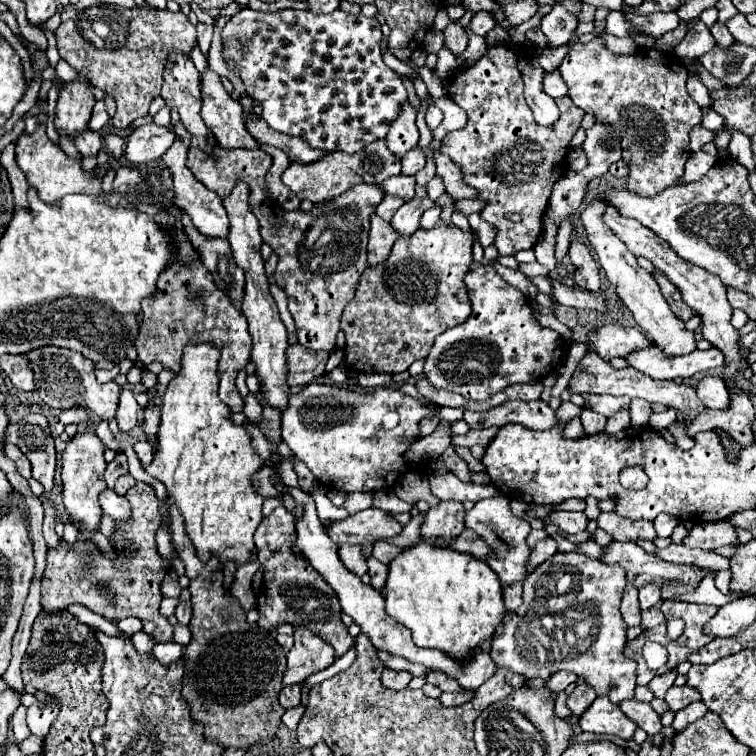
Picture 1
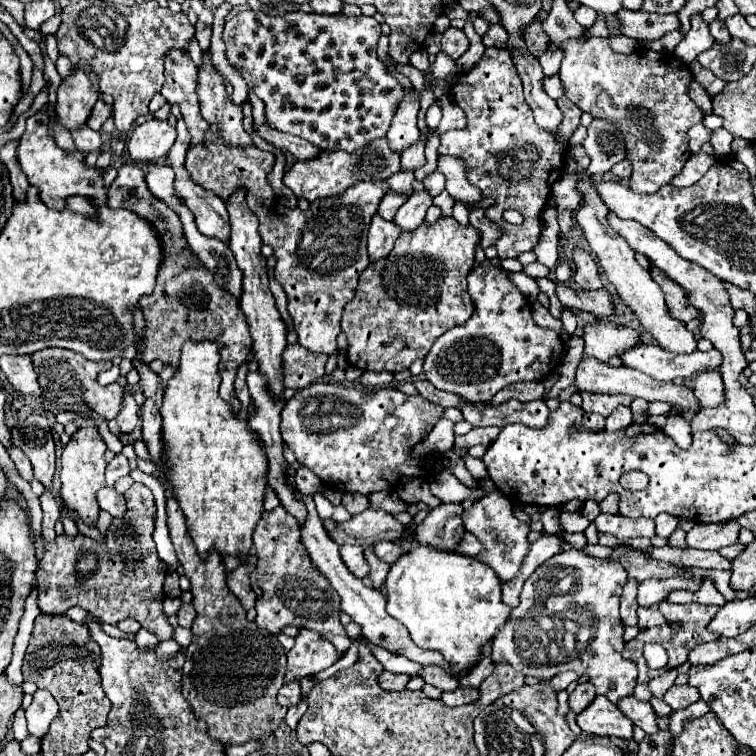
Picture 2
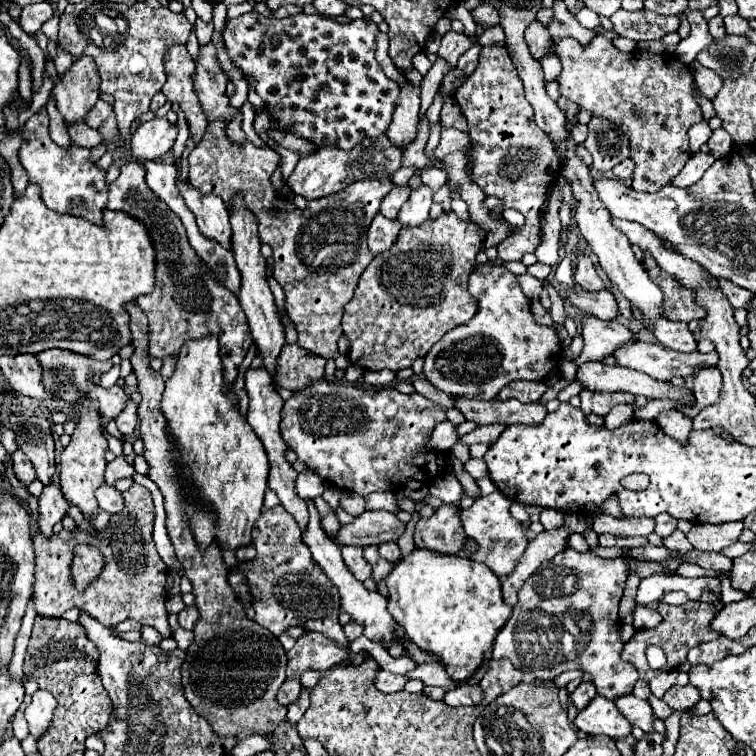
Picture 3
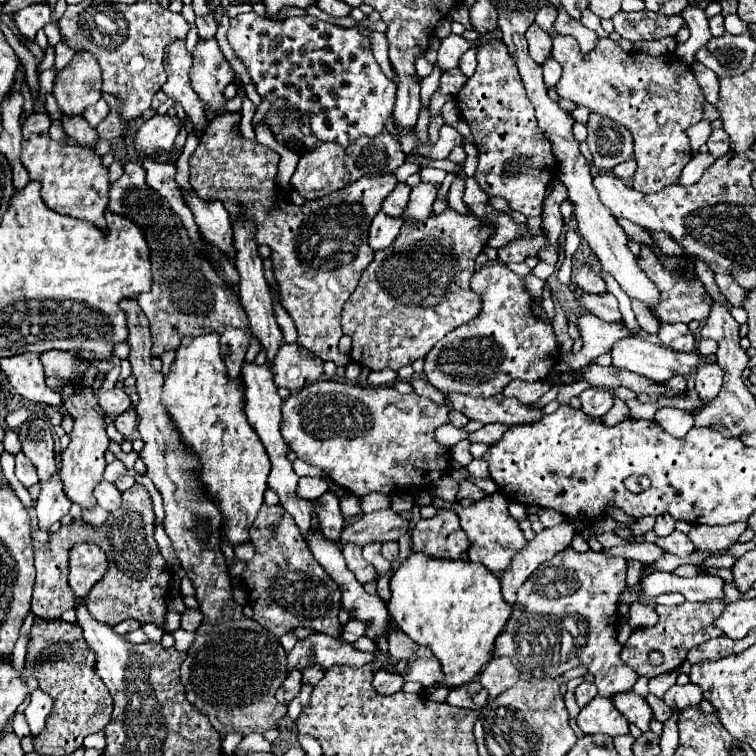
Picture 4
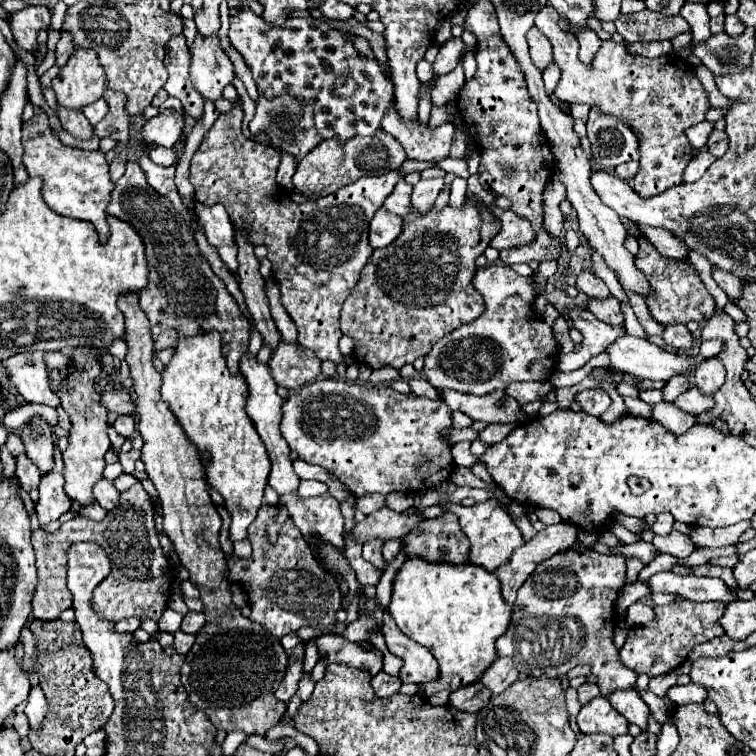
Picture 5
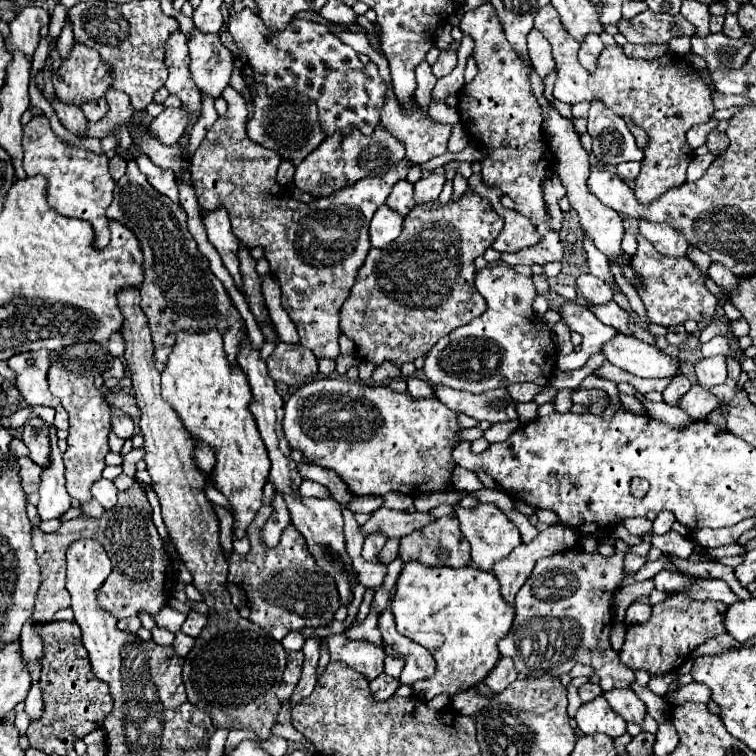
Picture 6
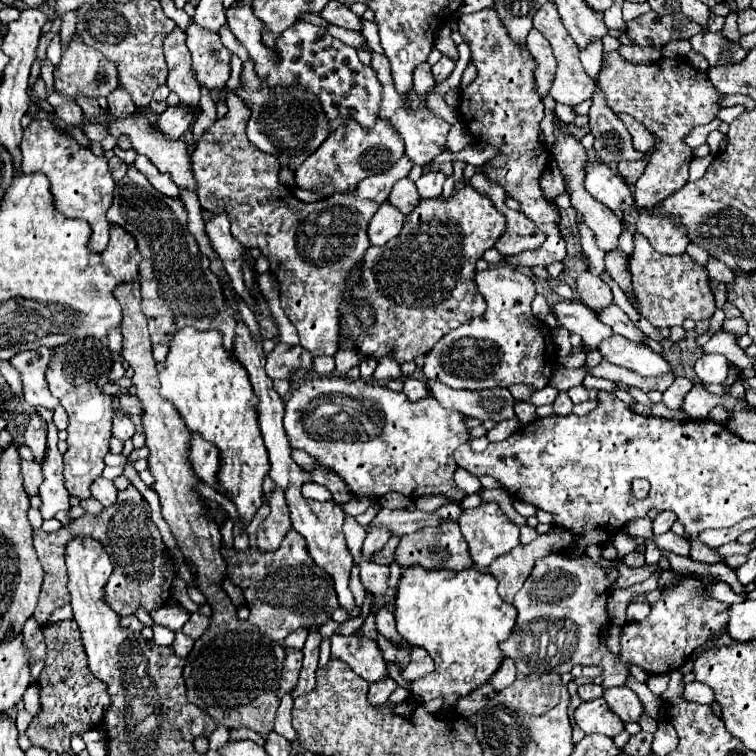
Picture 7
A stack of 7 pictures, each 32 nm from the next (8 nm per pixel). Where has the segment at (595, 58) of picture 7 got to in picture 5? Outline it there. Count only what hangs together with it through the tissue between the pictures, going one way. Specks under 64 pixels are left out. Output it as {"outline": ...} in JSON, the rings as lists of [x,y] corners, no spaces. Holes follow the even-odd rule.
{"outline":[[[588,30],[588,32],[580,32],[578,42],[580,42],[580,62],[590,66],[594,56],[596,56],[596,52],[602,46],[602,40],[598,38],[598,34],[594,30]]]}

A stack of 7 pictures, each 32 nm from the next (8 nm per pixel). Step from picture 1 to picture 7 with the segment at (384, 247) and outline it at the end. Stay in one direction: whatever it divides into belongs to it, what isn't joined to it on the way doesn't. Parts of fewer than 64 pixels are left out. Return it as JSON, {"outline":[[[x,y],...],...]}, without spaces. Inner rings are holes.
{"outline":[[[384,202],[384,204],[380,204],[374,218],[370,220],[368,238],[374,246],[384,246],[388,240],[392,240],[400,234],[402,224],[404,224],[404,214],[390,202]]]}

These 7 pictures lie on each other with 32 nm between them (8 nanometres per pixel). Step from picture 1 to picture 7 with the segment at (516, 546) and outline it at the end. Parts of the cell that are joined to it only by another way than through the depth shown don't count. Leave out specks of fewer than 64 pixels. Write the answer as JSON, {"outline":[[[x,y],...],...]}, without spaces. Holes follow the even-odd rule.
{"outline":[[[482,502],[478,508],[474,510],[464,510],[464,514],[458,520],[460,530],[468,542],[468,550],[470,556],[474,560],[474,564],[478,568],[488,568],[488,564],[502,556],[508,554],[514,546],[518,546],[518,538],[520,538],[520,528],[502,512],[502,508],[496,502]]]}

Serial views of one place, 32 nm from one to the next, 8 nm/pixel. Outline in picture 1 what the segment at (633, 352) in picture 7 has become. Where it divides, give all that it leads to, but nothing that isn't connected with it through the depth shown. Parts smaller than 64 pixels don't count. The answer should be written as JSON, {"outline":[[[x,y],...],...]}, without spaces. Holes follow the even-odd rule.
{"outline":[[[648,346],[636,350],[626,356],[628,364],[654,380],[674,380],[674,378],[690,378],[696,372],[720,370],[724,366],[724,354],[718,348],[710,348],[706,352],[696,350],[684,356],[664,356],[664,352],[656,346]]]}

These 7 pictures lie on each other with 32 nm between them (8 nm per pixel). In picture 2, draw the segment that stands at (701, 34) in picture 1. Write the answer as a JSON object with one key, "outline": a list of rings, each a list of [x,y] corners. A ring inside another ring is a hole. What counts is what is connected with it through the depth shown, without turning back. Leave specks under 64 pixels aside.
{"outline":[[[694,14],[690,18],[690,24],[692,24],[690,32],[682,38],[682,42],[674,50],[674,54],[682,62],[692,62],[700,52],[708,50],[714,44],[714,40],[712,40],[712,36],[708,32],[708,24],[702,20],[700,14]]]}

